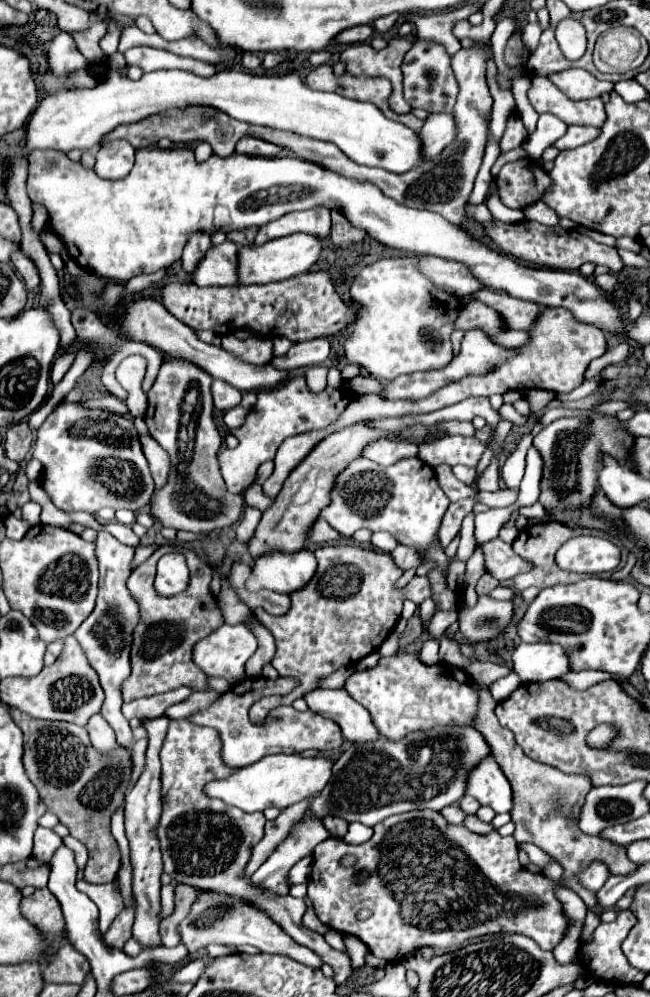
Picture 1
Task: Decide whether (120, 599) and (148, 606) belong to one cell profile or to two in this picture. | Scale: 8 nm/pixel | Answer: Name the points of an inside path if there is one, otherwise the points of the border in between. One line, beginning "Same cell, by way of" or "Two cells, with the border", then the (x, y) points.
Two cells, with the border (130, 658), (132, 633), (135, 626), (140, 622), (138, 604), (135, 602), (134, 597), (131, 596), (126, 585), (129, 576), (132, 574), (132, 569)

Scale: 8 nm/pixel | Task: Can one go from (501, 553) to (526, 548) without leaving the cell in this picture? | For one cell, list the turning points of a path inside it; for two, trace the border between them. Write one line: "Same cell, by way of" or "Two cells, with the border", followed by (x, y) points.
Two cells, with the border (512, 545), (513, 550), (521, 558), (524, 558), (533, 565), (530, 572), (519, 574), (513, 580)

